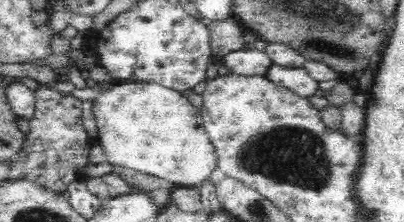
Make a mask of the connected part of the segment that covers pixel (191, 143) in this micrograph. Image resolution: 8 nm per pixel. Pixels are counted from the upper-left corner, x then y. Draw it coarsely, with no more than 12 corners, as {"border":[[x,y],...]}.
{"border":[[154,81],[94,99],[113,166],[198,189],[219,168],[200,110]]}

